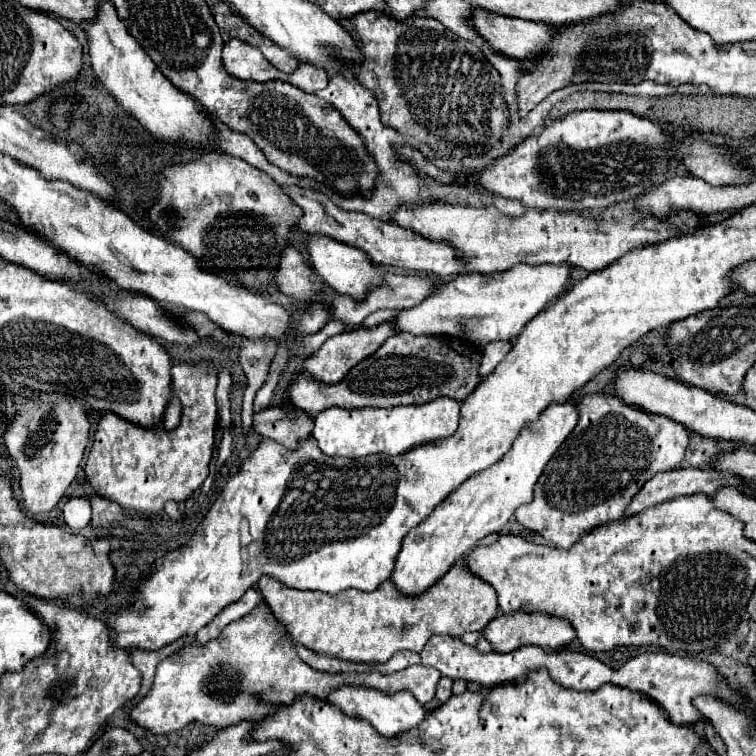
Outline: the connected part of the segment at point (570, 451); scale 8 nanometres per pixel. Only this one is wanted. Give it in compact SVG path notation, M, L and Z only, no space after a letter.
M586 394L580 402L576 402L576 408L578 424L564 440L564 444L556 450L552 460L546 464L536 484L534 500L516 510L516 520L524 528L542 534L558 548L570 548L574 542L580 540L582 534L590 532L592 528L624 518L626 508L630 506L632 498L642 490L642 486L656 472L678 468L690 444L690 432L684 426L668 422L666 416L650 414L640 408L628 406L616 396Z

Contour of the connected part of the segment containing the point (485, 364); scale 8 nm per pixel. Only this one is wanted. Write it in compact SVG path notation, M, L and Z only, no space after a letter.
M490 342L482 356L482 366L480 366L482 374L488 376L498 366L498 362L510 352L510 348L512 348L512 342Z

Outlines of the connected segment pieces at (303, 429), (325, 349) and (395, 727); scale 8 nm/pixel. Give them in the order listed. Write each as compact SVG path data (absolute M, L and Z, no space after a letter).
M272 406L266 410L254 412L252 420L254 420L252 428L260 436L272 438L286 448L298 446L298 438L310 436L312 428L314 428L314 420L308 414L302 412L302 418L298 418L298 422L290 422L290 418L286 418L286 414L278 414L278 410L274 410Z
M382 322L380 326L376 328L354 328L354 330L346 330L346 332L340 332L338 336L332 336L328 338L320 350L316 350L312 356L304 358L304 368L302 368L302 374L308 374L324 384L336 384L340 382L348 370L352 366L356 366L362 358L374 354L374 350L378 350L378 346L382 346L382 342L392 336L394 330L390 330L390 322Z
M356 686L354 688L338 688L338 690L334 690L334 694L330 694L328 702L338 706L350 718L368 720L376 728L376 732L386 736L386 738L394 738L394 736L398 736L402 732L408 732L408 730L416 728L428 716L428 712L430 712L410 692L378 694L378 690L366 690L364 686L360 686L360 688L356 688Z

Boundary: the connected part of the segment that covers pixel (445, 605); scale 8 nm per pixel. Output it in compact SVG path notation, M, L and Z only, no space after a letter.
M460 558L452 570L434 586L434 590L428 590L422 594L422 598L398 598L394 594L394 586L390 586L390 580L386 580L382 586L378 586L374 592L360 592L360 590L346 590L342 594L324 594L324 592L302 592L296 588L288 588L282 582L276 582L270 576L262 576L258 582L260 594L264 596L264 602L270 606L274 618L286 628L286 632L292 636L296 644L302 644L318 654L346 660L346 662L388 662L396 652L410 650L410 652L420 652L426 642L436 636L436 634L446 634L452 638L462 638L466 632L476 632L494 618L500 608L496 602L496 592L494 588L484 582L482 578L474 576L464 558Z

